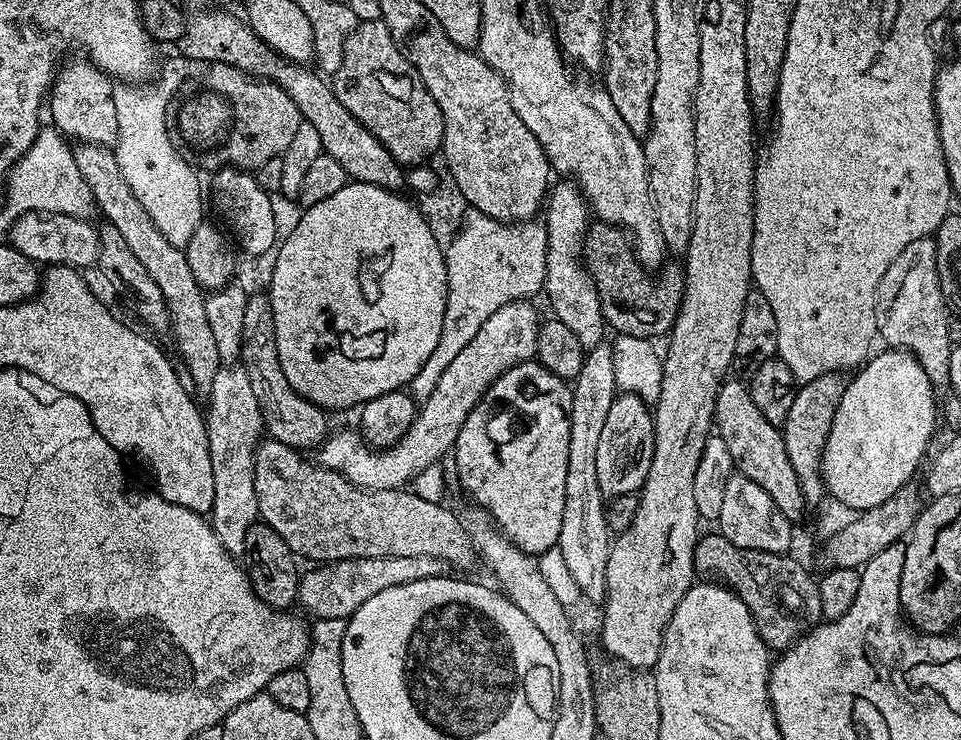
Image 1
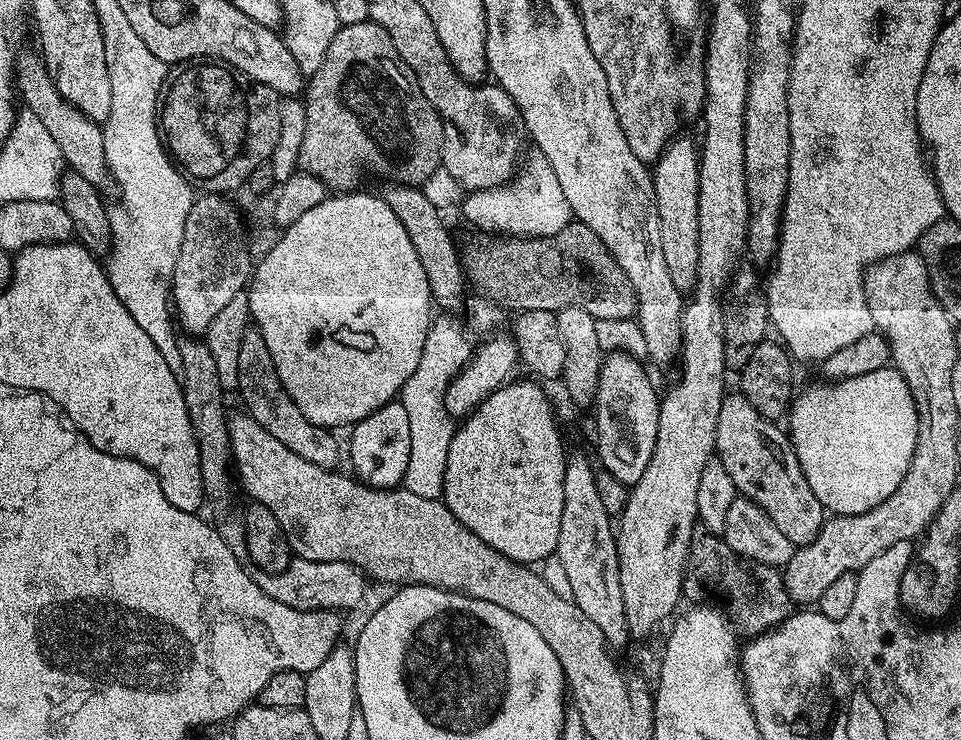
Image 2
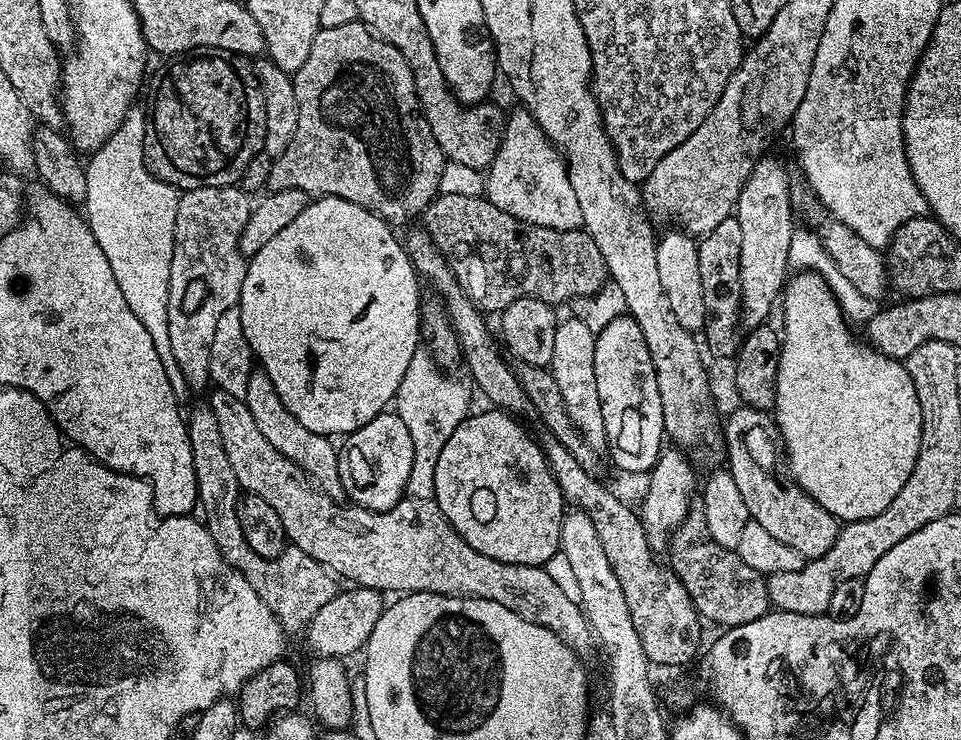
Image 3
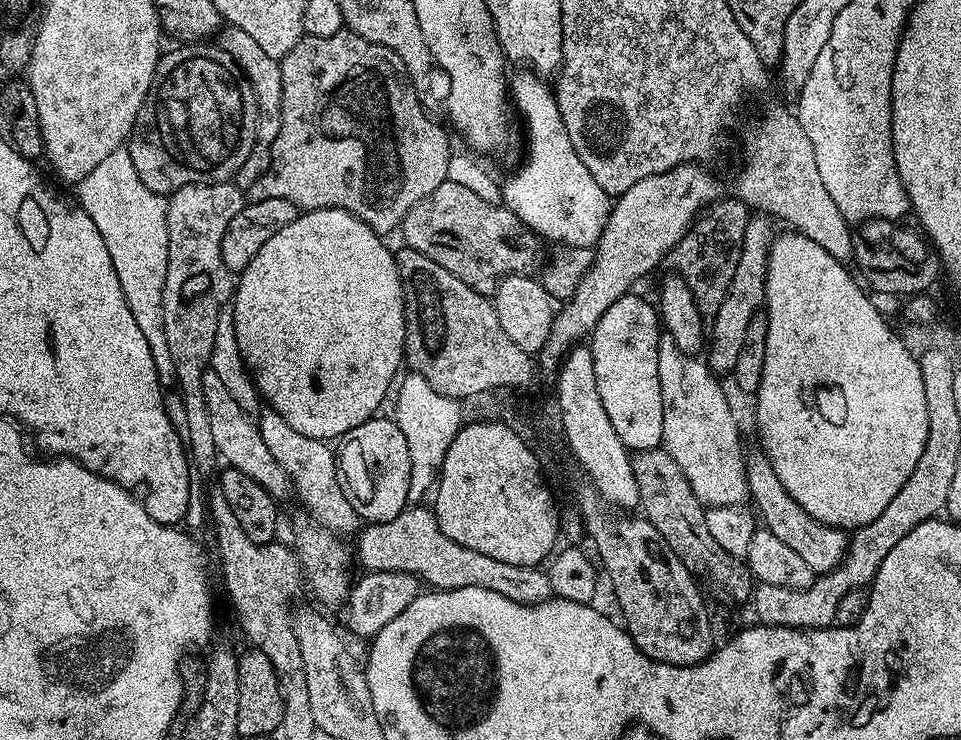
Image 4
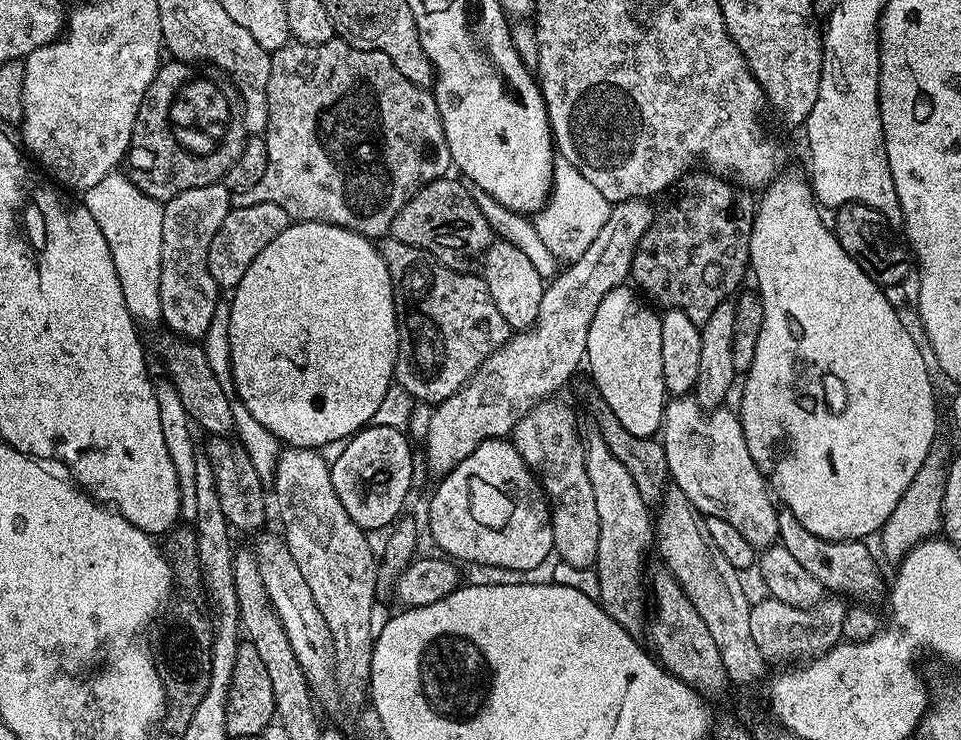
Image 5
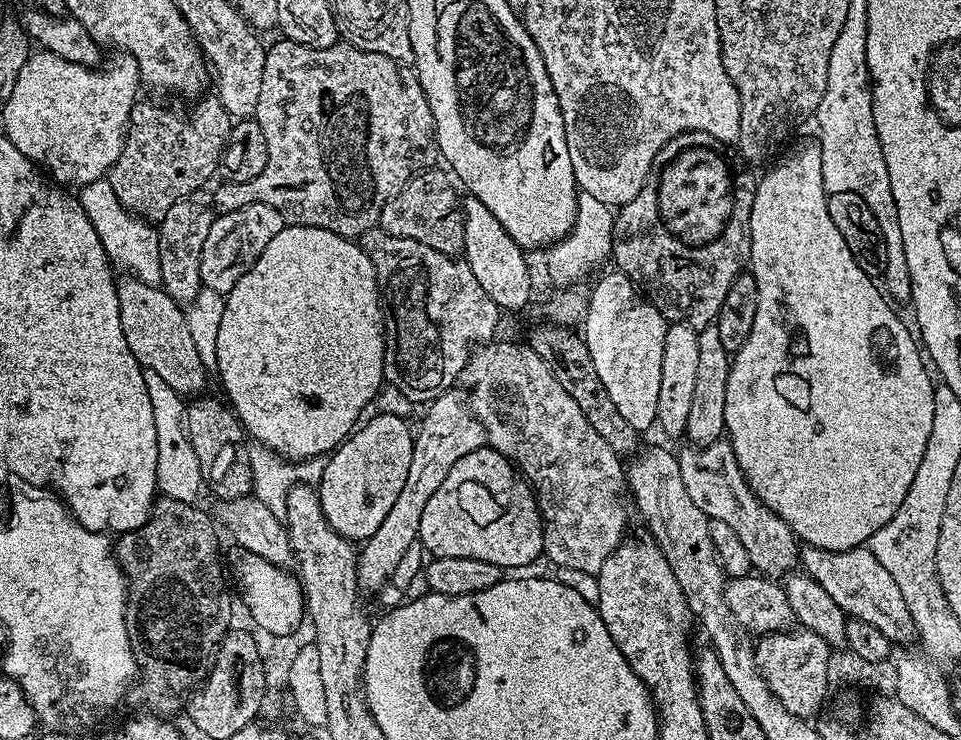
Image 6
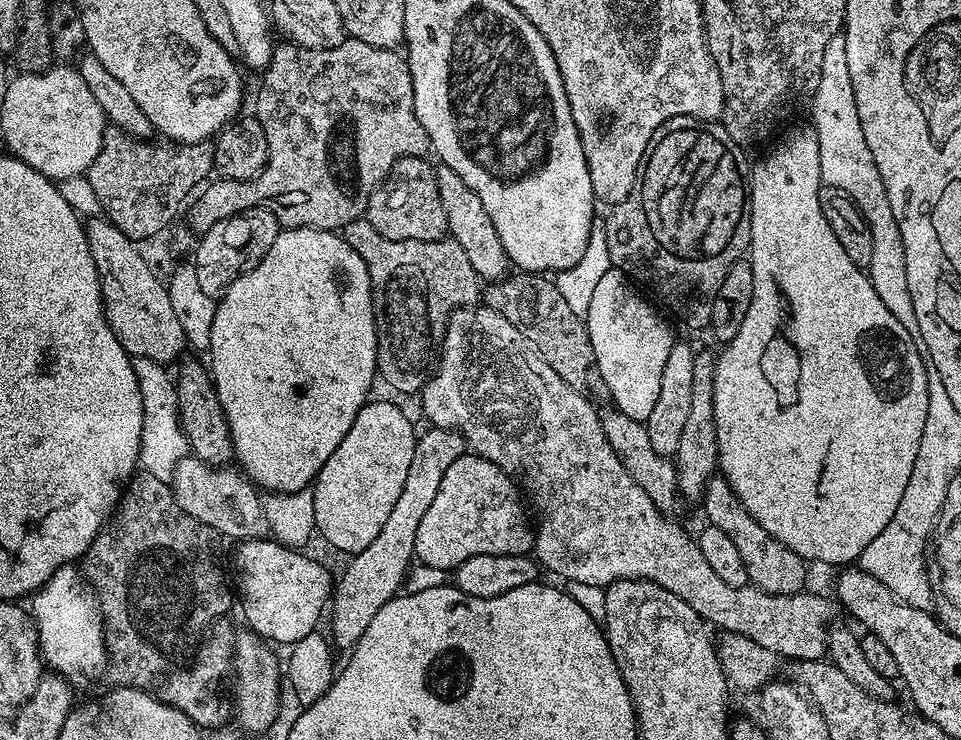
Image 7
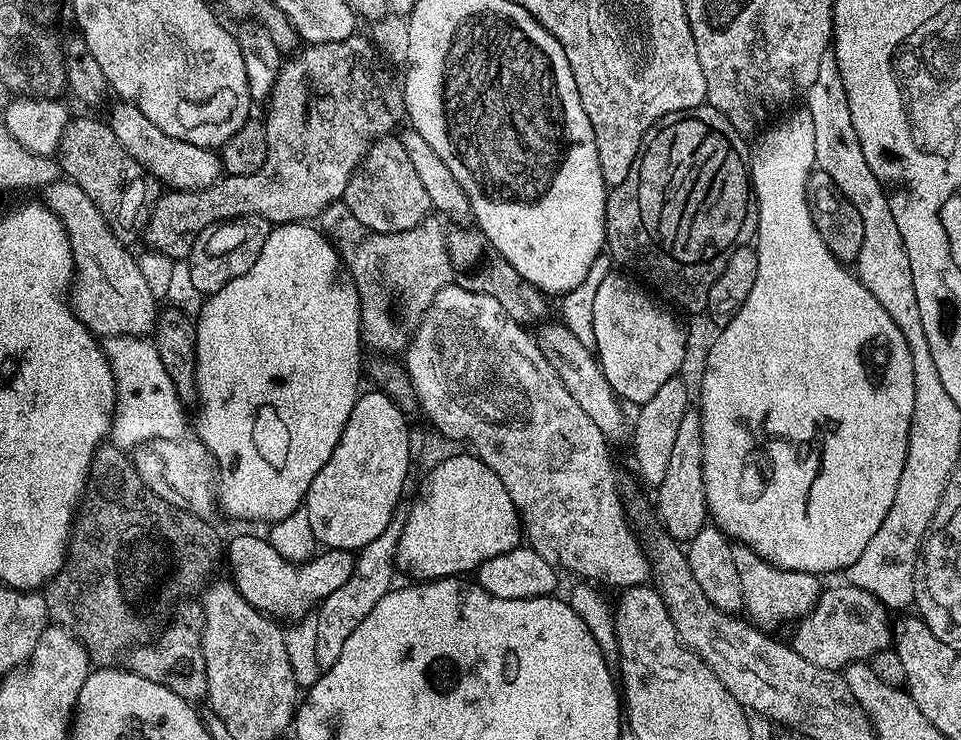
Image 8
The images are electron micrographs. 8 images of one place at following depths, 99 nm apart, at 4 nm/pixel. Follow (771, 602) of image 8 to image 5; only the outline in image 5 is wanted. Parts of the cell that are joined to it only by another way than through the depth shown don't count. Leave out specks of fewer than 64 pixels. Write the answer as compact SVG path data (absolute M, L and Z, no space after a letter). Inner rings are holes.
M677 395L664 405L662 443L666 450L671 483L680 488L682 494L686 494L686 498L698 511L703 512L705 517L720 516L730 522L758 550L777 543L778 504L766 477L760 472L760 467L756 465L754 458L750 458L742 422L733 409L731 412L728 406L721 406L705 410L691 395Z

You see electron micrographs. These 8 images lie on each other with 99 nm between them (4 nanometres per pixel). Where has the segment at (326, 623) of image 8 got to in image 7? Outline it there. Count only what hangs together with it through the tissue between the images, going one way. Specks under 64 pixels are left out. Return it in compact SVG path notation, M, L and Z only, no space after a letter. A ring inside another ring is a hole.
M435 426L427 430L429 432L424 432L421 436L419 433L415 441L410 470L406 474L406 486L402 487L381 533L364 550L348 560L348 569L335 581L330 601L330 640L336 648L355 648L362 634L366 634L366 626L370 626L374 614L378 614L378 610L382 610L382 606L386 606L386 602L393 600L401 591L400 583L403 582L408 567L414 564L418 522L422 522L426 510L430 510L430 502L434 502L434 494L442 482L442 474L450 470L456 459L465 455L466 441L460 433Z

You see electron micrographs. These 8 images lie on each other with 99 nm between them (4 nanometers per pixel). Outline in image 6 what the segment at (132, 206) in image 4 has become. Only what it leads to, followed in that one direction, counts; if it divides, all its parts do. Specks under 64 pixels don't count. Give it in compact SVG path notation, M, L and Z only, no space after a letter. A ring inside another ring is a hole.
M108 179L95 180L79 189L78 199L82 210L86 210L86 218L90 218L90 226L98 234L104 252L113 265L125 268L129 277L141 280L147 284L159 285L161 263L159 262L159 234L149 221L141 220L118 202L118 194L114 194L114 186Z

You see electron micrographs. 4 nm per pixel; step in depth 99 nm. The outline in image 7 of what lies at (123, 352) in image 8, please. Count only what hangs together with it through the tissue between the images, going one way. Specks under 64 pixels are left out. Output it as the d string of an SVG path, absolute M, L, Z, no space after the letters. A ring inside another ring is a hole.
M137 357L133 364L143 396L143 432L140 439L139 465L159 481L171 483L174 470L181 458L189 453L188 439L180 426L180 411L176 383L169 369L152 359Z

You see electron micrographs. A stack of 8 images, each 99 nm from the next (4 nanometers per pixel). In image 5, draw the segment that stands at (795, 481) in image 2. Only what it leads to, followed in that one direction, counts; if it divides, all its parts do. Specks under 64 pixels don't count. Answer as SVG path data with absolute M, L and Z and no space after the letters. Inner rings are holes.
M787 510L778 511L778 540L784 545L790 554L818 582L823 584L825 589L834 591L836 594L843 594L848 598L855 598L860 602L871 601L871 596L876 596L880 592L880 572L876 569L876 560L872 557L872 552L867 548L863 539L858 540L827 540L818 534L812 534L794 518L794 514Z

